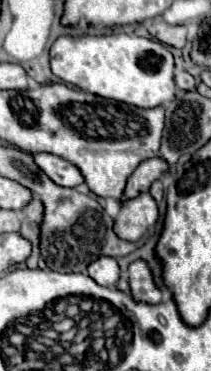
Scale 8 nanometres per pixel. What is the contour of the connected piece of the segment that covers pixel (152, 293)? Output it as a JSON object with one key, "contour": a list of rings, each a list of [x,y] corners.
{"contour":[[[135,260],[129,266],[129,288],[135,302],[145,302],[145,304],[161,302],[161,292],[157,290],[151,278],[151,270],[143,260]]]}

